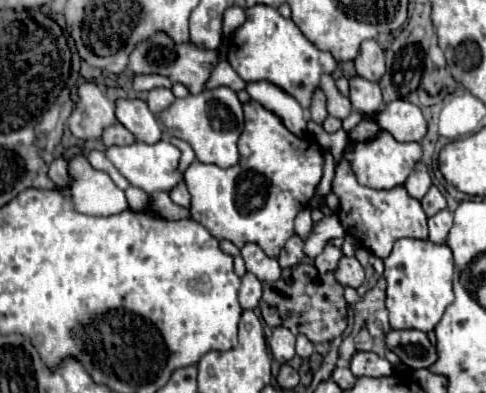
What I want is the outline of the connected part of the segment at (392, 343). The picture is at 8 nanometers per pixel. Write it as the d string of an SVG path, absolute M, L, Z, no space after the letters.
M390 330L384 336L384 344L386 352L394 352L412 370L428 368L436 360L436 350L420 330Z

